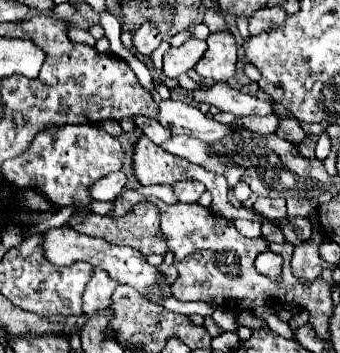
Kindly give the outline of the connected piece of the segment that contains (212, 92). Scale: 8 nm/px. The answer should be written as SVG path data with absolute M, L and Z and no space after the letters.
M214 83L210 89L196 89L190 91L190 97L196 99L198 103L210 103L218 107L220 111L234 113L236 117L240 115L272 115L272 103L262 101L258 97L246 95L242 91L232 89L228 83Z

